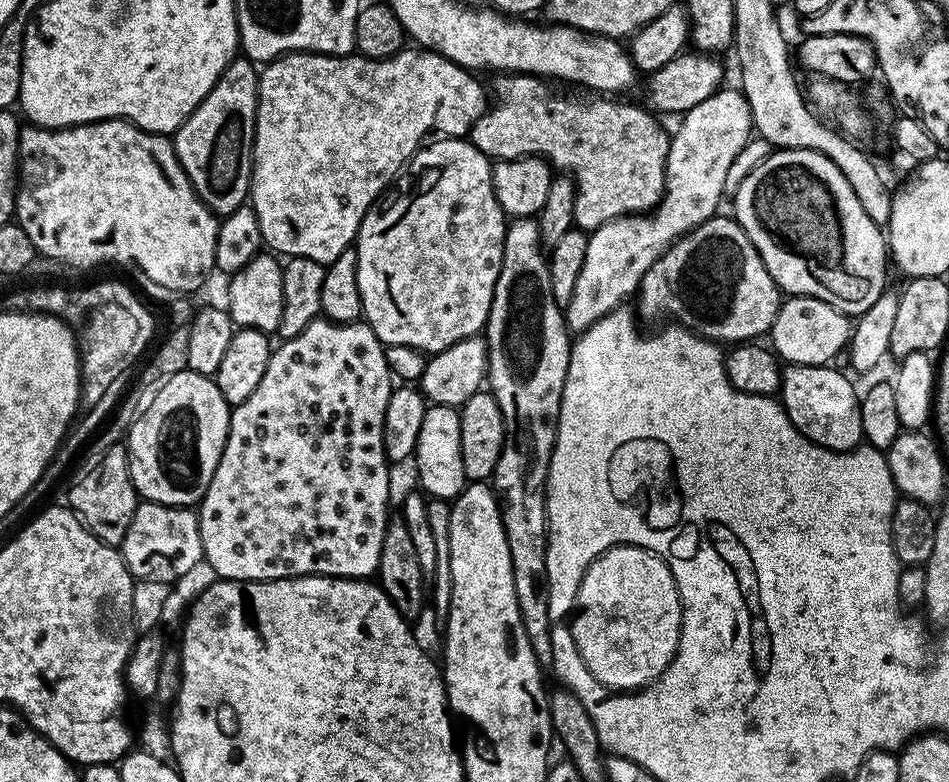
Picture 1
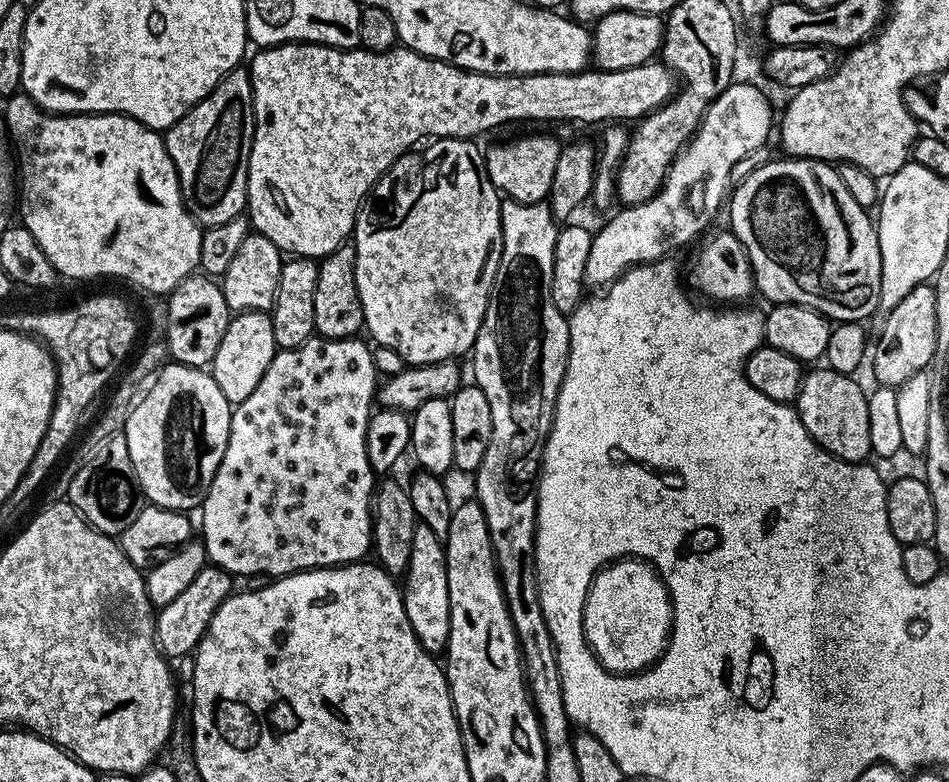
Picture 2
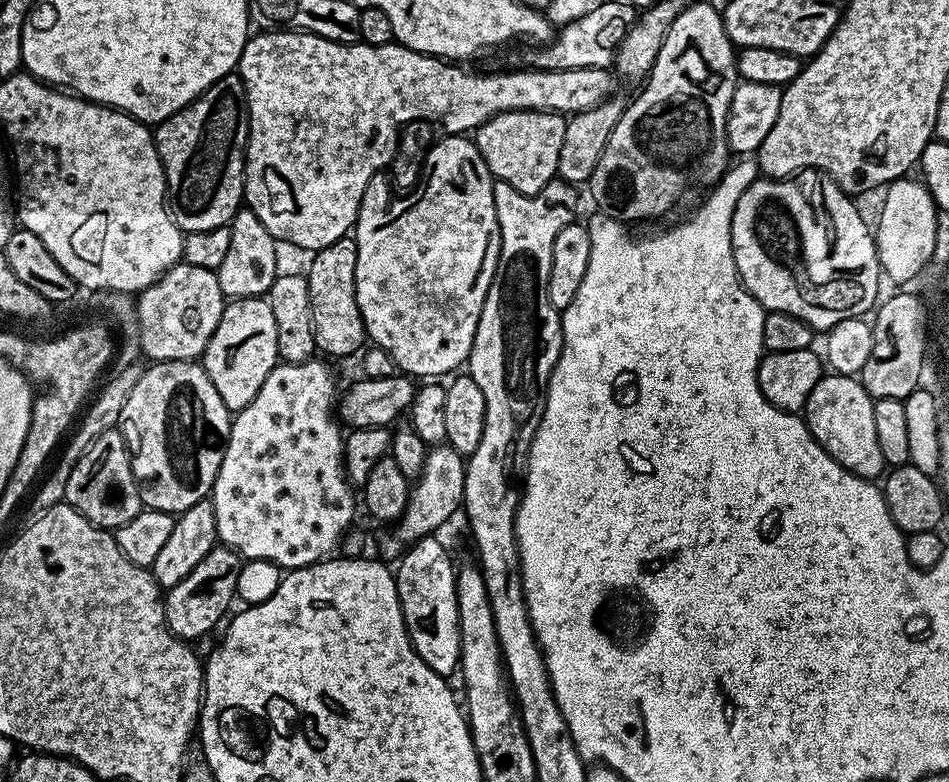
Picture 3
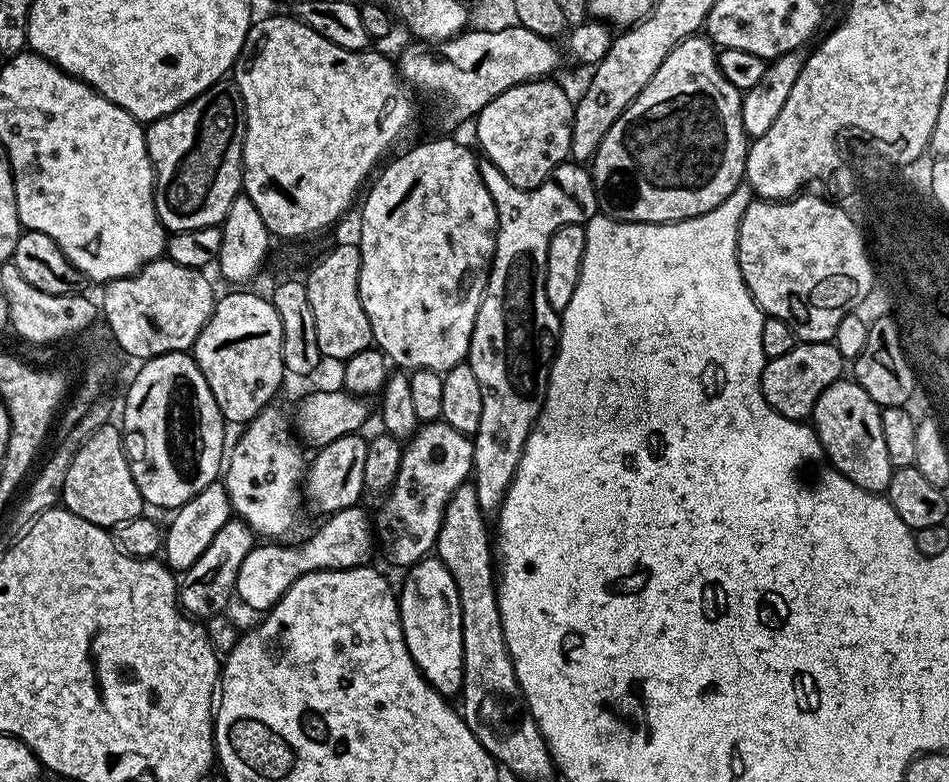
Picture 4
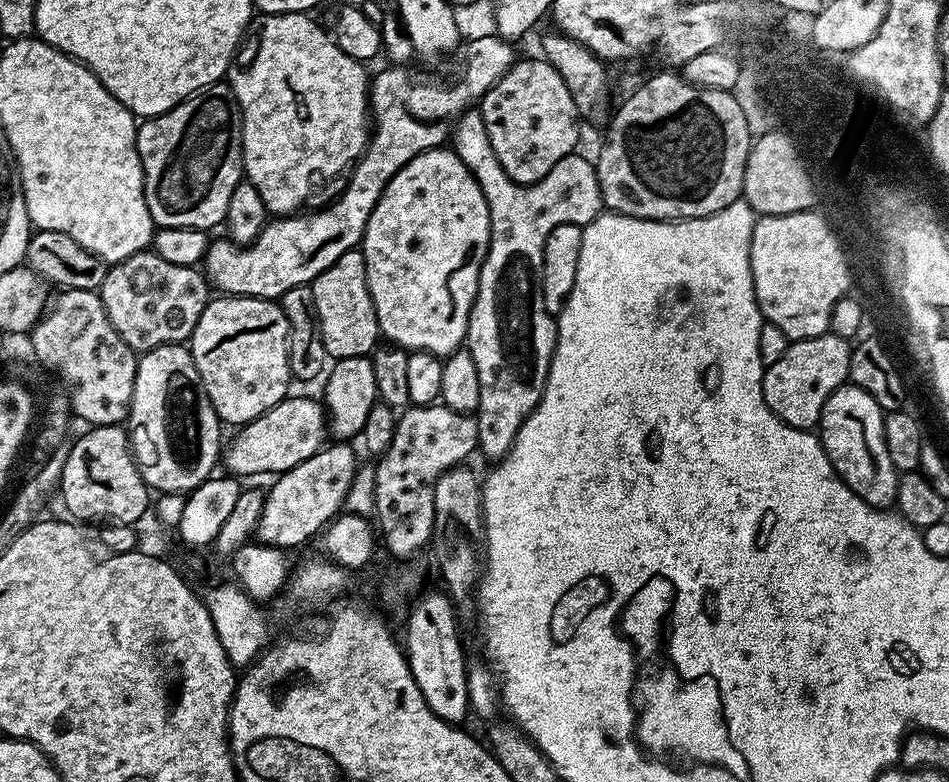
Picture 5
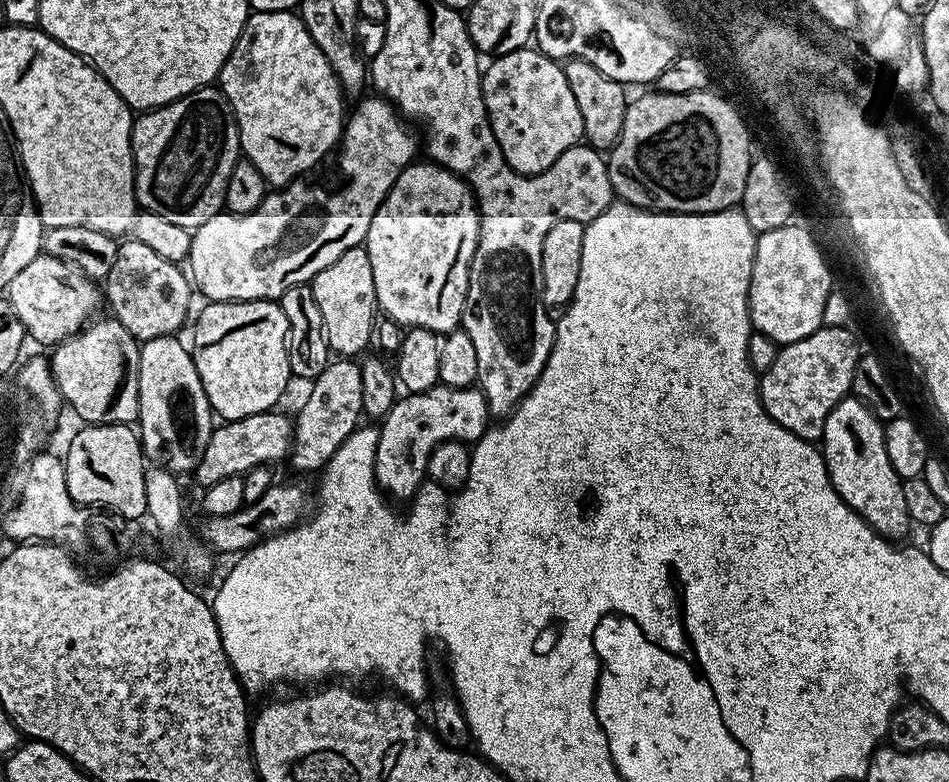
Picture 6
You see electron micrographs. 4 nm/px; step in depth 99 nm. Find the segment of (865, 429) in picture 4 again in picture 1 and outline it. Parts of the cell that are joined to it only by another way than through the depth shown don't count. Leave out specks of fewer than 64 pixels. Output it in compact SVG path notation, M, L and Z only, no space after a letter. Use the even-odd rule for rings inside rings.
M789 364L780 374L778 399L783 404L790 422L794 422L794 426L807 440L835 452L850 452L861 447L864 440L858 388L856 392L855 386L846 377L848 376L843 371L823 364Z

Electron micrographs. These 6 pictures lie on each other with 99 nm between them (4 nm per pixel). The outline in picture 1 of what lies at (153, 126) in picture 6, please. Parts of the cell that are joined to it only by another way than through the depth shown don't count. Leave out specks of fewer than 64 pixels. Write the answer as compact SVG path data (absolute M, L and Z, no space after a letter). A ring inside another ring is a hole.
M247 58L231 60L210 94L174 133L176 157L186 178L200 201L220 218L238 210L250 196L259 89L257 65Z

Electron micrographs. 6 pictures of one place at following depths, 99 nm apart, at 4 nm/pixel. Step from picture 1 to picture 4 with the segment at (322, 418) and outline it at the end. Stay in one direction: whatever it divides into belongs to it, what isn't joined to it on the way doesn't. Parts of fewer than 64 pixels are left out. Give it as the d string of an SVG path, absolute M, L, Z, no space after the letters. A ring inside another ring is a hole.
M276 407L263 408L253 420L243 425L241 432L244 433L237 438L233 448L231 445L222 483L228 492L233 513L239 519L245 520L257 537L268 542L288 542L301 535L296 519L300 516L300 500L302 504L302 481L306 471L306 456L304 460L303 450L305 449L299 443L292 444L289 413L287 416L282 409Z

